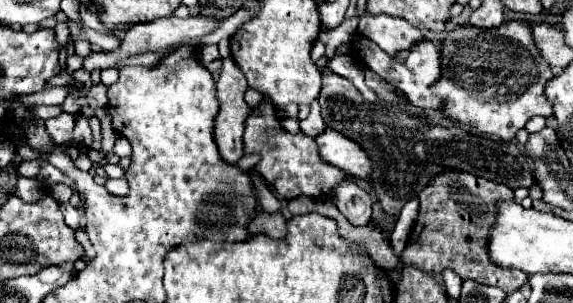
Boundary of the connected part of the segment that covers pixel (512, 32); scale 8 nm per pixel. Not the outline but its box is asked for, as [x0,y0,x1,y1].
[433,21,555,141]

